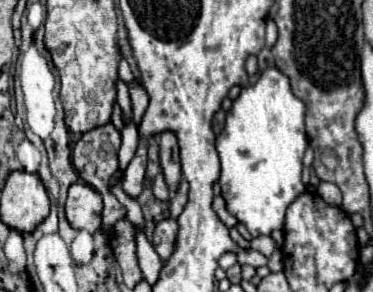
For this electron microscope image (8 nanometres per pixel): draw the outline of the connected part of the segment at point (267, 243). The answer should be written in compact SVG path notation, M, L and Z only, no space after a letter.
M266 235L266 237L256 237L256 239L250 241L250 245L252 245L252 249L264 253L266 257L270 257L270 255L278 249L278 243L276 243L270 235Z

